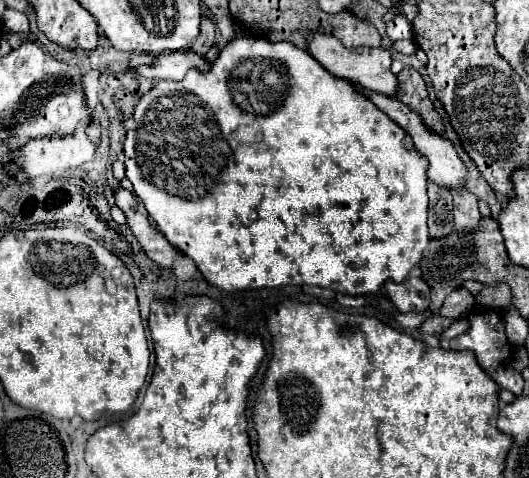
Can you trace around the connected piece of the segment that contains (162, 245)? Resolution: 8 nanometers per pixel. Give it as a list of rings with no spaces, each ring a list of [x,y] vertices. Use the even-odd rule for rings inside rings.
[[[126,210],[126,218],[128,218],[128,226],[132,228],[134,236],[138,238],[138,244],[144,248],[148,258],[160,268],[172,268],[176,258],[180,256],[180,250],[170,246],[166,238],[160,236],[160,232],[150,226],[146,216],[134,210]]]

